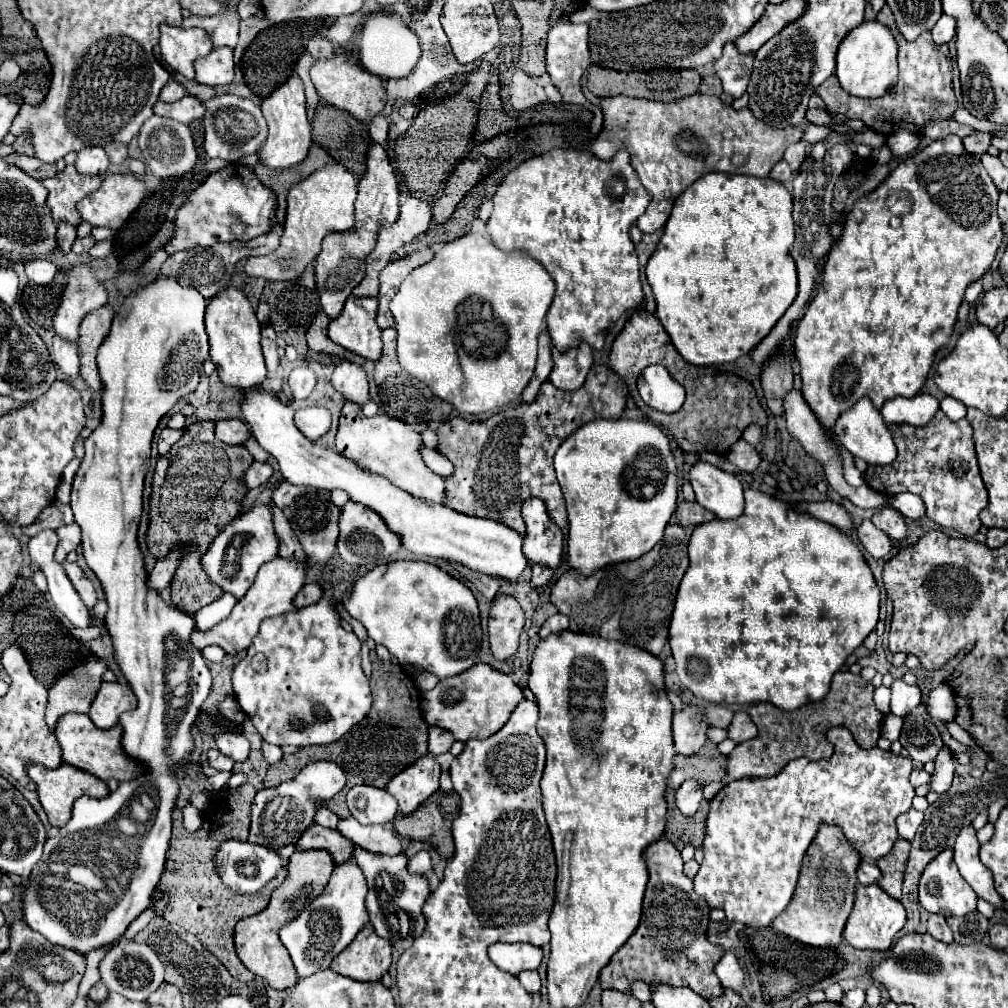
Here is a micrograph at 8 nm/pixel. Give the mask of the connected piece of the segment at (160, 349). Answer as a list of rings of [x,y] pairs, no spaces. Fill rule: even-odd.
[[[156,277],[152,283],[136,289],[132,295],[128,295],[124,299],[124,305],[118,309],[114,321],[112,321],[112,327],[110,327],[110,333],[106,335],[106,339],[102,341],[102,345],[98,347],[96,351],[96,361],[98,361],[98,373],[100,373],[100,381],[102,381],[102,421],[100,425],[92,431],[92,435],[84,441],[84,459],[82,459],[82,465],[74,477],[74,483],[72,483],[72,511],[74,511],[74,521],[80,525],[82,529],[82,549],[84,549],[84,559],[88,563],[88,567],[96,573],[96,577],[100,579],[100,585],[104,589],[104,595],[106,595],[106,603],[108,603],[108,613],[104,617],[104,625],[106,625],[106,631],[112,639],[112,645],[114,645],[114,661],[118,663],[122,675],[126,677],[126,681],[130,683],[134,695],[138,697],[138,705],[136,709],[128,711],[128,713],[122,713],[120,715],[120,725],[122,725],[122,749],[128,757],[132,757],[134,761],[142,763],[144,765],[144,775],[136,777],[134,781],[124,781],[118,785],[116,791],[112,791],[110,795],[106,795],[104,799],[96,799],[88,796],[82,796],[76,801],[74,801],[74,807],[72,807],[72,817],[70,821],[60,829],[60,833],[52,839],[48,839],[44,843],[44,853],[40,857],[40,861],[34,865],[32,873],[30,873],[30,879],[28,879],[28,885],[26,889],[22,889],[20,897],[22,897],[22,915],[24,915],[24,921],[26,925],[32,929],[32,931],[38,931],[42,933],[52,945],[62,945],[64,949],[72,949],[80,955],[88,955],[90,951],[94,949],[102,949],[102,947],[108,947],[108,945],[114,945],[122,935],[124,931],[128,929],[128,925],[142,913],[146,911],[152,901],[154,901],[154,891],[158,887],[158,881],[162,877],[162,871],[164,871],[164,863],[166,863],[166,851],[168,851],[168,843],[170,843],[170,833],[172,833],[172,811],[176,807],[176,801],[178,801],[178,795],[180,795],[180,783],[178,783],[178,765],[194,751],[194,737],[190,735],[190,729],[200,713],[200,707],[204,703],[204,699],[208,697],[210,693],[210,685],[212,685],[212,677],[210,677],[210,671],[206,667],[206,661],[202,659],[200,651],[194,649],[192,641],[190,641],[190,633],[194,631],[194,619],[188,615],[188,613],[182,613],[174,607],[170,607],[166,601],[162,601],[160,593],[156,589],[150,589],[146,585],[148,581],[148,571],[146,571],[146,565],[144,565],[144,553],[140,551],[138,547],[138,525],[140,525],[140,517],[142,517],[142,491],[144,491],[144,477],[148,473],[148,461],[150,461],[150,447],[152,447],[152,435],[154,435],[154,429],[158,427],[160,419],[178,403],[178,399],[182,399],[184,395],[188,393],[194,393],[198,383],[200,383],[200,375],[202,375],[202,367],[204,367],[204,361],[210,359],[208,355],[208,335],[206,335],[206,329],[204,329],[204,309],[206,309],[206,299],[200,295],[200,291],[192,289],[192,287],[184,287],[178,283],[176,277]],[[180,717],[178,725],[174,731],[170,731],[170,723]],[[130,817],[138,817],[138,831],[136,831],[136,825]]]

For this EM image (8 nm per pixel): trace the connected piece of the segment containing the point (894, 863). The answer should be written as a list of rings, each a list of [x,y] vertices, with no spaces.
[[[898,839],[892,851],[878,859],[878,867],[882,871],[882,879],[878,885],[894,899],[900,899],[902,893],[902,881],[904,881],[904,869],[910,853],[910,841]]]

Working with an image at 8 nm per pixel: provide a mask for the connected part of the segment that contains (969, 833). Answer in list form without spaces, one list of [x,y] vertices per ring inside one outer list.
[[[964,827],[954,843],[954,863],[960,871],[960,875],[966,879],[966,883],[976,891],[976,895],[984,901],[988,901],[996,909],[1004,909],[1004,901],[994,889],[992,873],[990,869],[980,861],[978,857],[978,841],[974,827]]]

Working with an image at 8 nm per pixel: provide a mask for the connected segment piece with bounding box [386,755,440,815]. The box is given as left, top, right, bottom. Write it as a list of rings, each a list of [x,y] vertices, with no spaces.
[[[432,755],[418,759],[414,765],[398,773],[388,785],[386,791],[398,801],[398,807],[404,815],[410,815],[424,803],[432,793],[438,791],[440,765]]]

